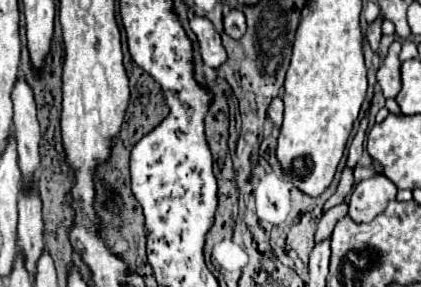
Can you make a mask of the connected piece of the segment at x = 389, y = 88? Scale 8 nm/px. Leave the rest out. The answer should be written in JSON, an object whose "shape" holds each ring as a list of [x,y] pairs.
{"shape":[[[395,40],[389,48],[389,54],[383,62],[383,66],[377,72],[377,80],[381,86],[381,92],[385,98],[395,98],[401,90],[401,62],[399,62],[399,52],[401,52],[401,42]]]}

